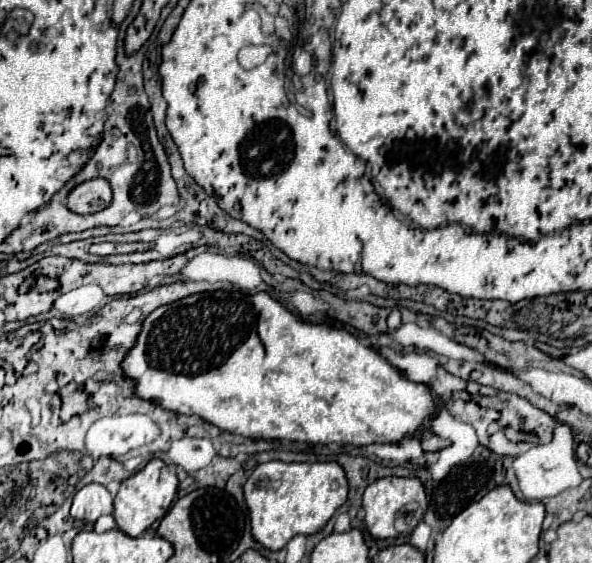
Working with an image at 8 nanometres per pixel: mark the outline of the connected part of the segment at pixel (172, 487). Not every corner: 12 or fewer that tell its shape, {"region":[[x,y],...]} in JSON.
{"region":[[152,458],[120,484],[118,530],[142,536],[164,518],[176,472]]}

